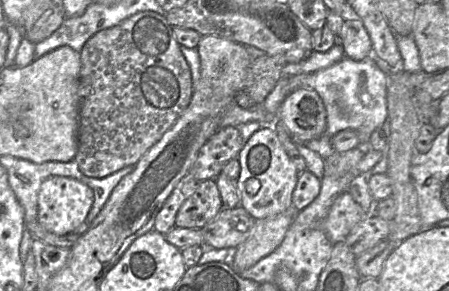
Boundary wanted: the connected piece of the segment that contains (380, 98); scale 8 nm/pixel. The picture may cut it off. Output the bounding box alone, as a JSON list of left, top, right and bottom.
[262,54,388,160]

